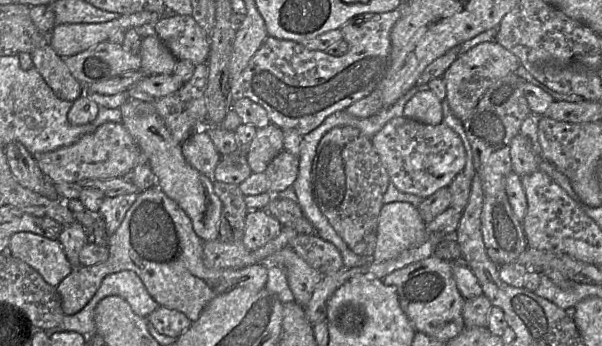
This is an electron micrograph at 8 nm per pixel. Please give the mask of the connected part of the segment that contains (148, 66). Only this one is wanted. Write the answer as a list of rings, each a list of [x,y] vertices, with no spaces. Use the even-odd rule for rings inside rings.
[[[155,35],[142,39],[141,70],[148,75],[174,74],[177,59]]]

